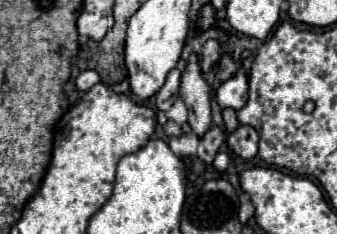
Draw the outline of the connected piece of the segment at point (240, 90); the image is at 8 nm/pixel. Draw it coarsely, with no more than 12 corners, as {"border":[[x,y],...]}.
{"border":[[239,70],[219,86],[217,104],[235,112],[247,104],[247,76]]}

